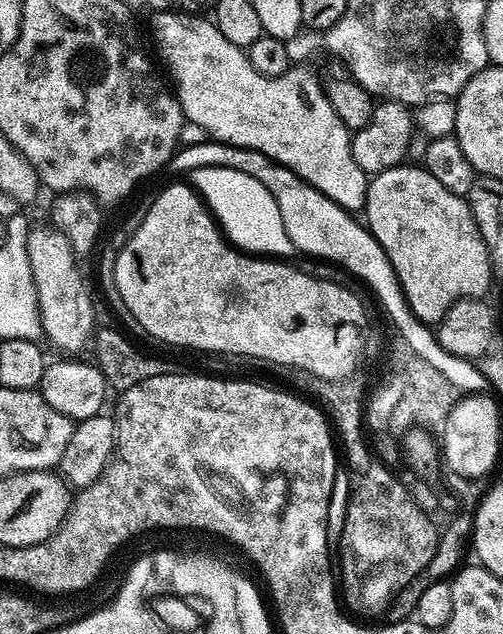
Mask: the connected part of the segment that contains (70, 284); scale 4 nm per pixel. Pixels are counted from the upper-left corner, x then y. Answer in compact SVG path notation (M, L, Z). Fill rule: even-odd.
M54 229L47 231L32 230L28 239L28 257L32 266L32 275L36 283L37 299L39 301L40 319L43 326L43 334L47 341L51 341L55 346L63 351L79 351L83 346L88 346L93 332L96 330L95 311L91 308L91 295L87 292L87 287L83 284L83 275L75 268L77 256L75 250L69 245L69 241L64 235Z

